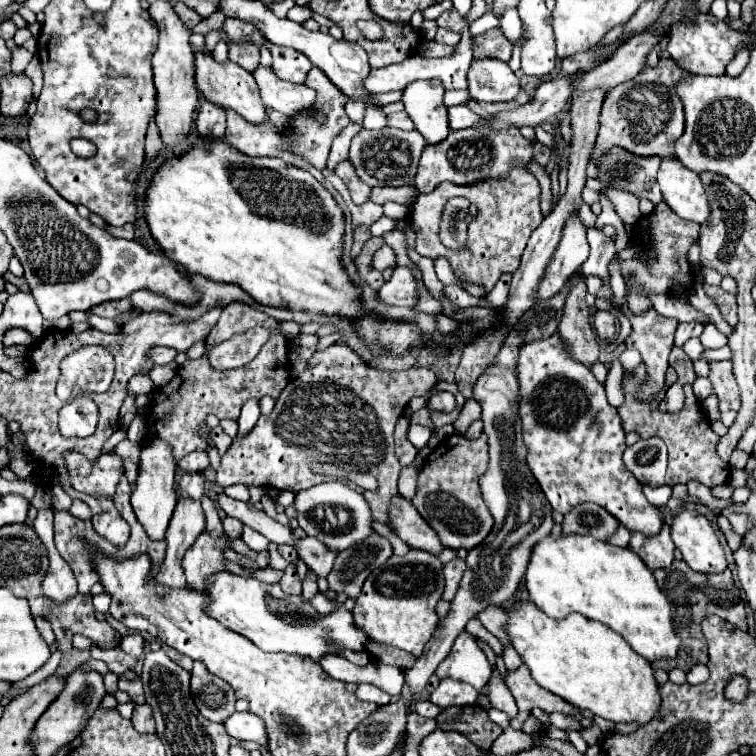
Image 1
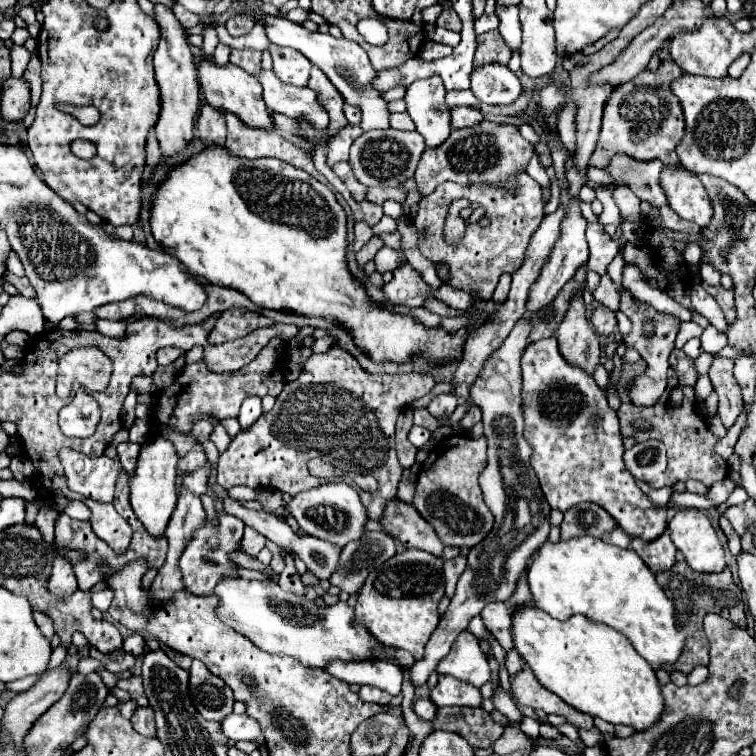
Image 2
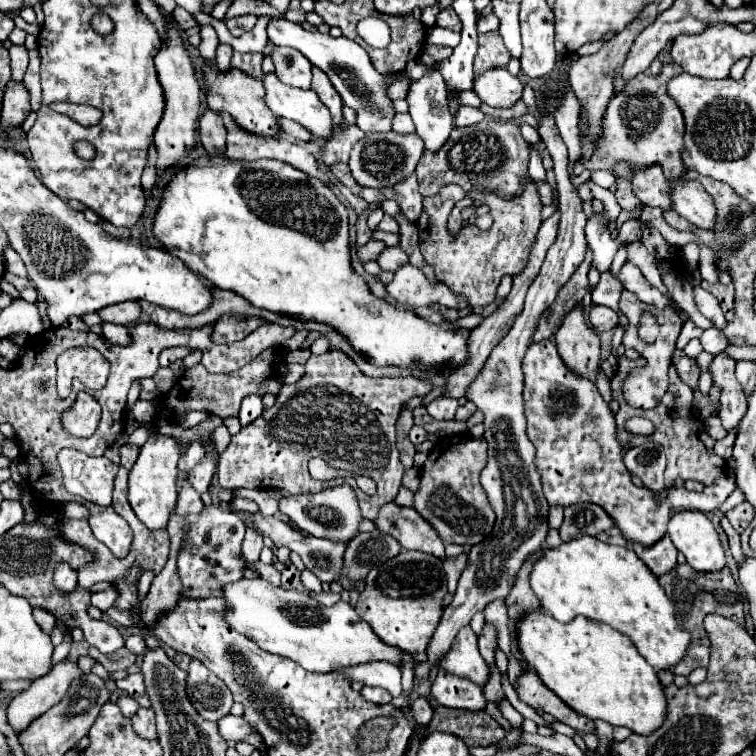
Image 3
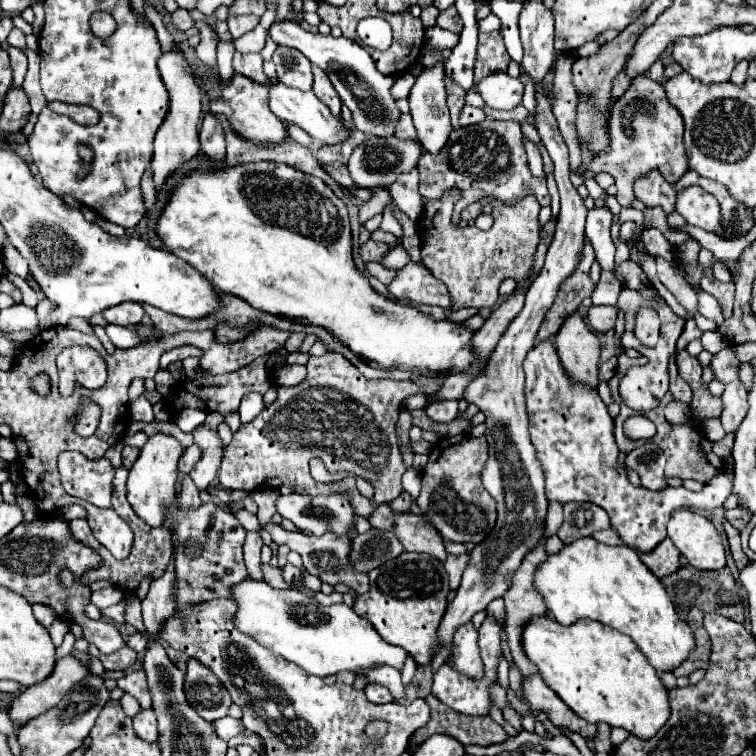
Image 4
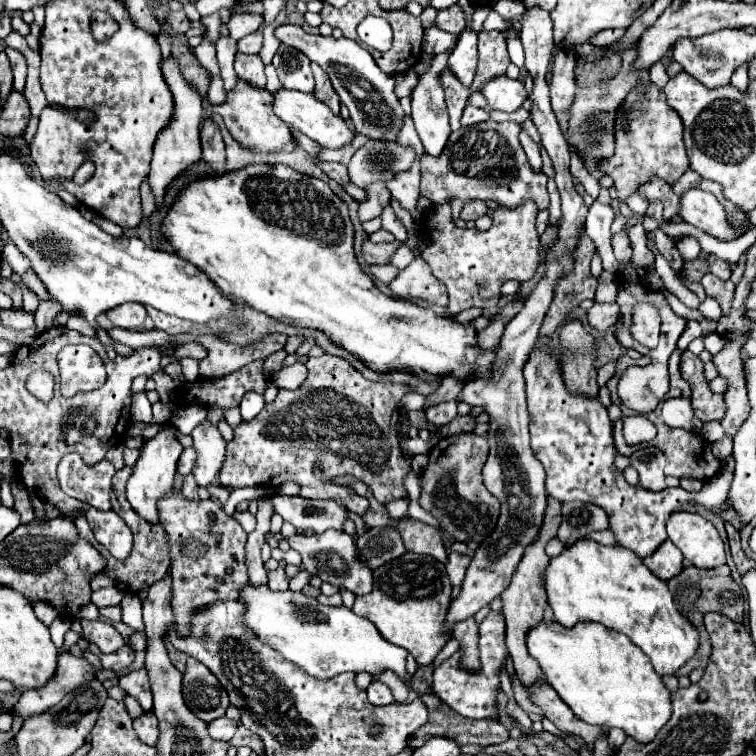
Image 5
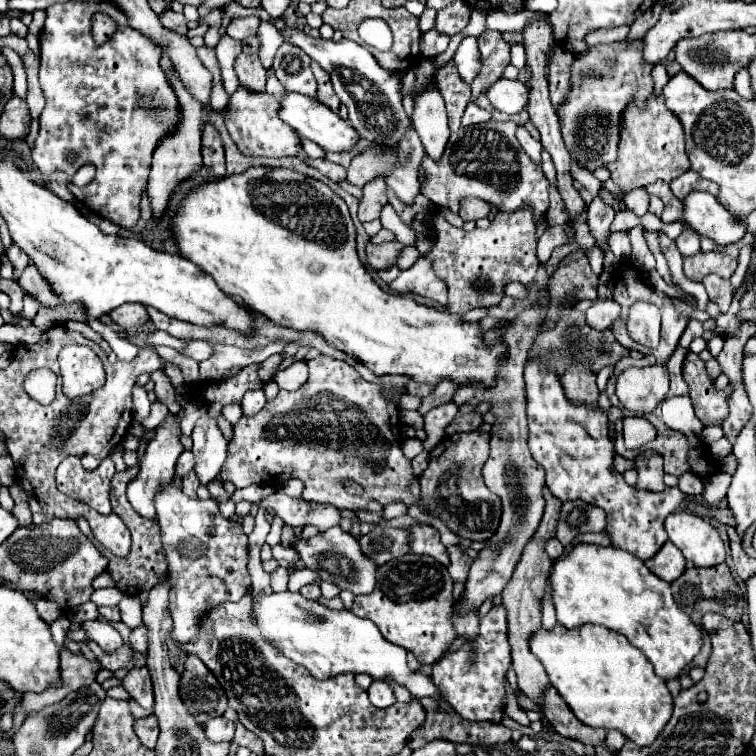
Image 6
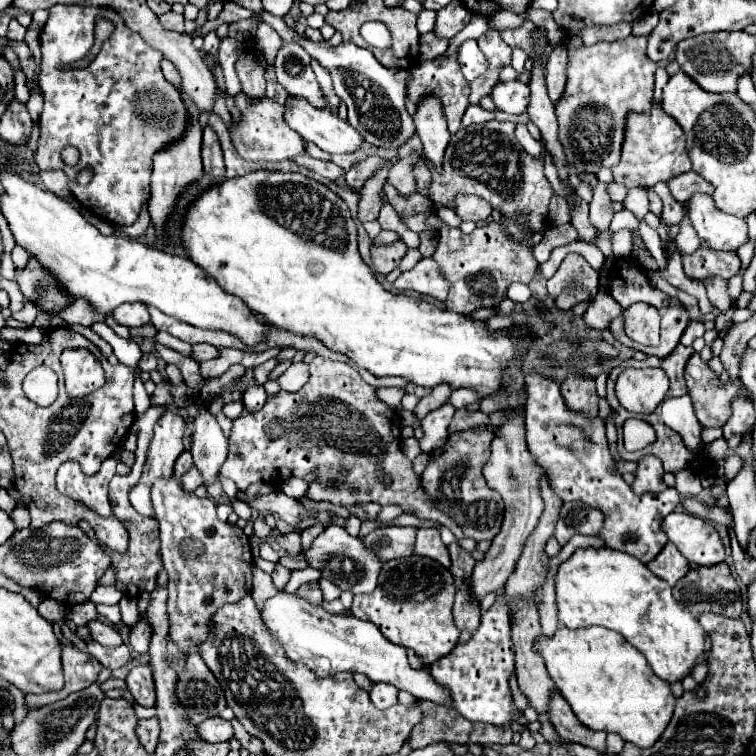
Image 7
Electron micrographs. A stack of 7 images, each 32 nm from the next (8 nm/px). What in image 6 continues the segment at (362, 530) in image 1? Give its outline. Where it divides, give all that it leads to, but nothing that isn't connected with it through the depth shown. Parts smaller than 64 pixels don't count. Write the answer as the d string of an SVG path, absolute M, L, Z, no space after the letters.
M280 490L262 498L256 504L258 508L266 508L274 516L280 516L286 524L290 524L296 530L302 530L304 526L316 526L324 532L330 526L338 526L340 520L336 506L306 502L302 498L290 498Z

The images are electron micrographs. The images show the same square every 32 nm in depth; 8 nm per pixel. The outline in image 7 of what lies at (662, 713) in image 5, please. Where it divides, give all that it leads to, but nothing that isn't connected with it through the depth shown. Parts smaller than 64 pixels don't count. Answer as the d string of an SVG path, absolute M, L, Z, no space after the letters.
M558 628L554 638L536 642L548 674L568 700L580 722L596 732L614 732L638 748L650 748L666 730L676 698L650 668L644 654L628 644L618 632L606 628L568 630Z

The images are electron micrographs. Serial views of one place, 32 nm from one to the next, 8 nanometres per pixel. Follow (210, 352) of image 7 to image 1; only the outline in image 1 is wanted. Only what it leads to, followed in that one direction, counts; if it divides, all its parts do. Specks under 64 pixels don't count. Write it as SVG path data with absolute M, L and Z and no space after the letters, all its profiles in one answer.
M154 348L152 350L152 360L156 360L156 364L170 364L174 358L176 358L176 350L172 348Z

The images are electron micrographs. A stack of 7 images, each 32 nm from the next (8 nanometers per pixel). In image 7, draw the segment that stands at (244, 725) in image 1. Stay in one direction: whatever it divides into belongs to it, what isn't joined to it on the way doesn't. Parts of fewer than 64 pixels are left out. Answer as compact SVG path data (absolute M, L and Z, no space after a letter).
M212 718L198 724L196 732L204 742L226 742L232 736L232 726L222 718Z

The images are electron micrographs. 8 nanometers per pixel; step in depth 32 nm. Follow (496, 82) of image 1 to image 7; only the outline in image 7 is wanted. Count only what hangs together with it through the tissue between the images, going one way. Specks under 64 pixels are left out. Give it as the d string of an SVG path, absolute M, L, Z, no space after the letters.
M512 80L506 84L496 84L490 98L502 112L524 114L530 104L530 88L520 80Z

